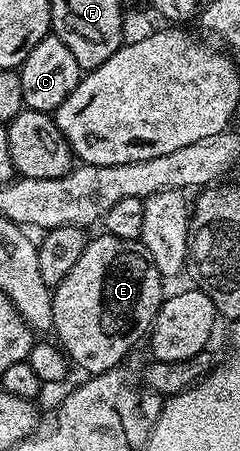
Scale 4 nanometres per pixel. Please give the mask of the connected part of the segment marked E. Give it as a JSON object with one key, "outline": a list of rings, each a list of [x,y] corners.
{"outline":[[[100,235],[86,244],[83,255],[79,255],[79,263],[67,271],[67,279],[63,279],[52,290],[53,294],[53,327],[57,333],[64,354],[74,366],[86,369],[86,374],[106,373],[118,368],[121,361],[137,345],[137,340],[150,332],[153,320],[163,300],[161,284],[163,278],[147,247],[140,240],[128,241],[108,235]]]}

